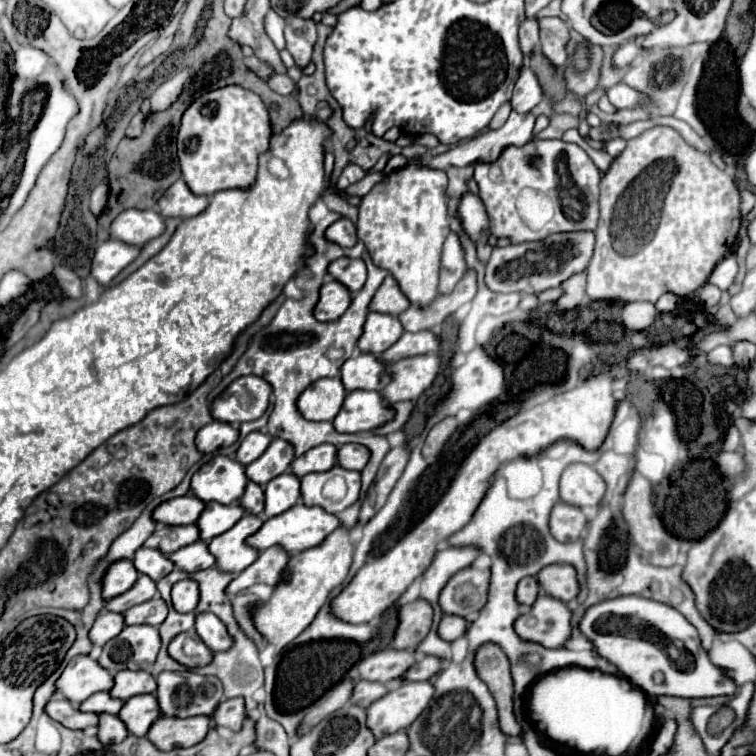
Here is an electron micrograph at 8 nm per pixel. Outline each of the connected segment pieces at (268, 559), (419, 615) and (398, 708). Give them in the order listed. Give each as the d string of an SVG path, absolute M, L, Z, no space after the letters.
M270 547L258 553L258 559L246 567L240 575L236 575L230 585L226 587L226 595L236 595L240 591L246 591L248 587L256 585L256 583L268 583L268 585L276 585L282 571L286 573L286 563L288 563L288 553L282 547Z
M414 601L398 611L398 627L392 639L392 649L414 649L428 633L432 623L432 607L428 601Z
M430 681L404 683L366 709L366 725L376 739L404 731L426 709L432 695L434 687Z

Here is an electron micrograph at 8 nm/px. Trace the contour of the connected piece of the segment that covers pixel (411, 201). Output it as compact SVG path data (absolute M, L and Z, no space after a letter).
M414 161L392 171L362 197L358 239L364 241L374 265L392 273L406 299L426 309L438 297L438 269L442 245L450 233L446 209L446 173L416 165Z

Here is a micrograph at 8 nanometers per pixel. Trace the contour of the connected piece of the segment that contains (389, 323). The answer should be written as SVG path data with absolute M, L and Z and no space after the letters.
M370 311L356 345L362 353L378 355L378 353L382 353L382 349L388 349L394 341L398 341L398 337L402 333L404 333L404 329L402 329L402 325L398 325L398 317Z

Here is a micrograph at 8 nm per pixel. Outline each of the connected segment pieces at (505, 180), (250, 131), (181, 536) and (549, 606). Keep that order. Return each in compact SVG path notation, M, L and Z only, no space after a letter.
M532 139L522 147L510 145L496 161L476 163L474 181L490 217L492 235L506 237L512 245L544 241L552 233L596 229L600 171L576 143Z
M226 85L194 99L184 111L178 133L182 179L194 195L214 195L224 189L250 189L256 181L258 157L268 151L272 137L264 101L250 89Z
M158 525L154 531L160 537L158 549L168 555L178 551L180 547L186 547L194 541L198 541L198 527L196 525L182 525L182 527L170 527L170 525Z
M540 593L530 611L516 619L514 631L522 641L540 643L550 649L562 647L570 637L570 615L564 601Z

